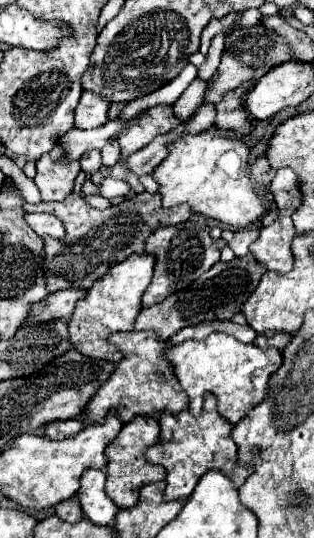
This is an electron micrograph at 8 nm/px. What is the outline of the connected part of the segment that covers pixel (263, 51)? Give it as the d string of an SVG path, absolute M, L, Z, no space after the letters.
M258 25L258 27L252 27L252 29L236 29L234 33L230 33L226 37L226 47L224 47L218 71L208 81L204 103L218 105L228 91L234 91L236 87L240 87L246 81L260 79L266 71L270 71L272 67L286 63L286 61L294 61L294 55L290 53L288 39L280 37L278 33L270 31L264 25Z

